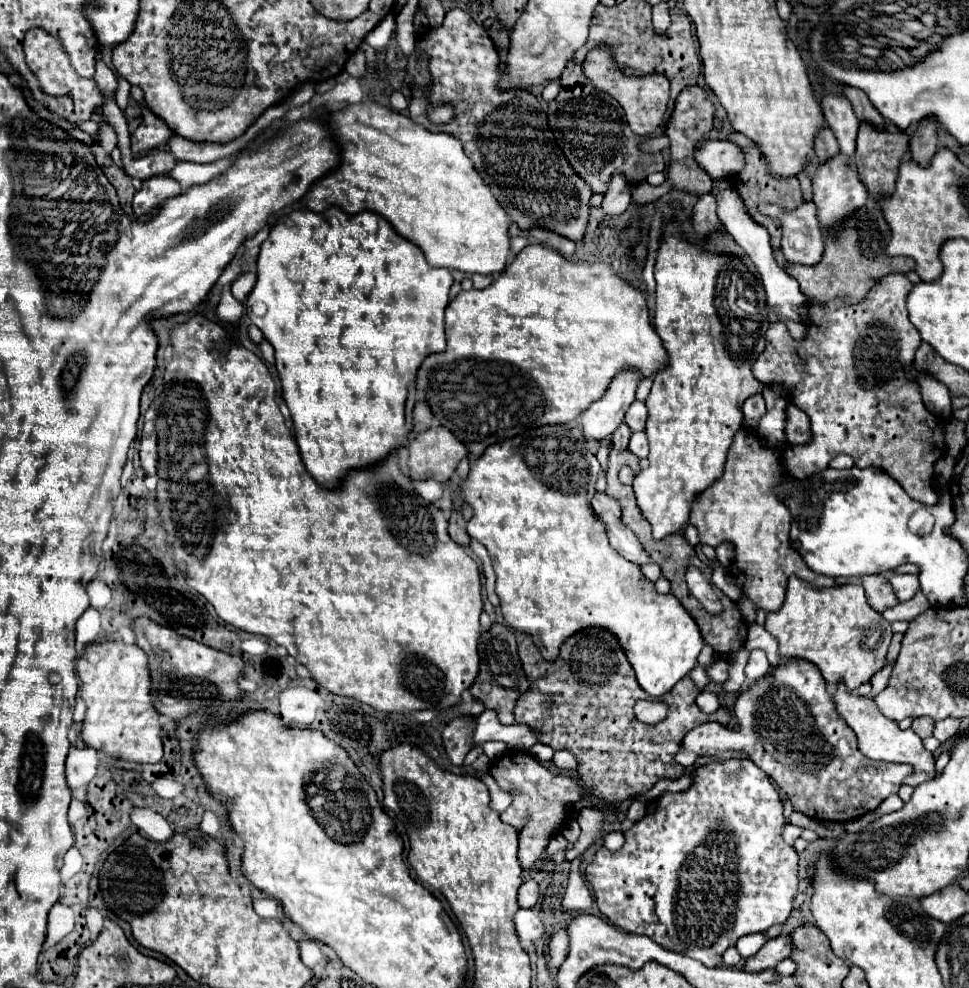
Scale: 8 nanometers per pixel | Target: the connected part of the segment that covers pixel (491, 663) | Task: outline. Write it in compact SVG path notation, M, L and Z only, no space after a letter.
M494 625L492 631L488 631L480 637L478 651L480 651L480 673L478 673L478 679L474 681L474 685L470 687L470 693L474 699L482 701L486 709L494 709L498 713L500 723L512 725L514 723L514 705L520 699L520 695L526 693L530 687L530 683L524 675L522 663L518 659L516 635L510 627Z

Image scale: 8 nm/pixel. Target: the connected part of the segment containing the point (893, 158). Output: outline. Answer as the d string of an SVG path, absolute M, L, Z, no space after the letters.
M862 125L858 131L858 141L856 141L856 167L858 167L858 179L864 183L868 195L872 199L882 199L890 197L894 193L894 183L898 177L898 167L908 153L908 135L904 131L890 131L890 129L874 129L872 125Z

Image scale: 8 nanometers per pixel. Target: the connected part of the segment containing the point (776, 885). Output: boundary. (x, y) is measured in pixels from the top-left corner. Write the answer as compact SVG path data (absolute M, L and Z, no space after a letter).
M728 759L722 763L710 763L692 771L694 785L684 793L664 793L660 799L648 803L648 813L644 819L634 823L628 831L624 831L624 845L618 851L608 851L606 847L598 849L594 861L586 867L586 879L592 883L596 905L608 917L608 921L620 927L626 933L646 935L652 941L658 941L664 949L686 953L702 961L706 967L718 967L722 963L722 955L728 947L736 945L736 941L744 935L762 933L772 925L784 923L792 913L792 901L798 891L798 855L796 851L784 843L782 829L784 829L784 815L782 815L782 801L772 785L770 777L762 773L750 759Z

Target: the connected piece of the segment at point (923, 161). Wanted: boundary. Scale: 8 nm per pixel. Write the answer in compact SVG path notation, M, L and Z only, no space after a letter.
M926 119L916 125L914 137L910 141L910 153L918 165L930 165L934 153L938 151L936 129L938 129L938 125L934 119Z

